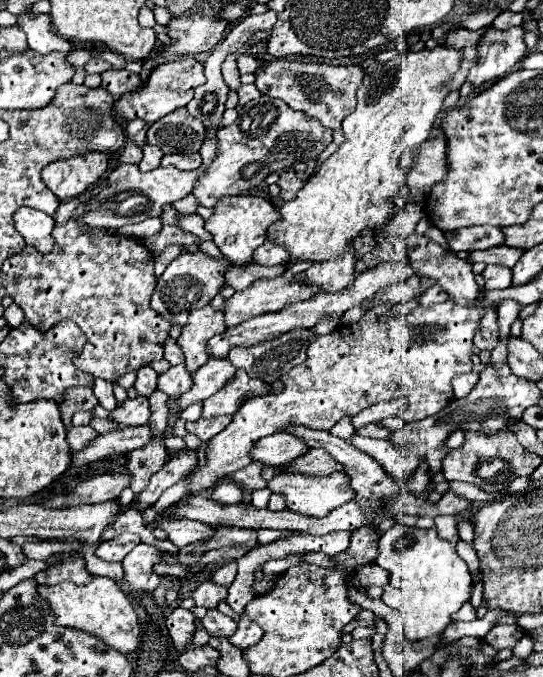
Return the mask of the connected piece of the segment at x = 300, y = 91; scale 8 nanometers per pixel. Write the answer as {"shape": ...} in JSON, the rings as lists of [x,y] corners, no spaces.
{"shape":[[[272,61],[264,63],[264,69],[256,73],[256,87],[260,93],[278,97],[294,111],[302,111],[324,127],[338,131],[342,119],[356,107],[356,85],[360,85],[362,77],[364,71],[358,65],[332,67],[306,61]]]}

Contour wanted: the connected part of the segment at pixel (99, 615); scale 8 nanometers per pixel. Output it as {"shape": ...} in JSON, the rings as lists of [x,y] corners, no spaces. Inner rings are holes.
{"shape":[[[94,577],[84,585],[62,581],[58,585],[38,585],[38,591],[40,597],[44,597],[50,603],[58,625],[68,625],[74,629],[84,629],[88,633],[94,633],[120,653],[130,653],[138,647],[140,643],[138,617],[116,581],[108,577]]]}

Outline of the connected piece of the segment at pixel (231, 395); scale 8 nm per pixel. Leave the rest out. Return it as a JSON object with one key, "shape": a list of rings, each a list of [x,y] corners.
{"shape":[[[238,369],[236,381],[230,381],[220,393],[214,393],[212,397],[204,399],[204,417],[212,415],[234,415],[238,407],[246,401],[248,395],[266,395],[270,393],[272,387],[264,381],[252,379],[248,373]]]}

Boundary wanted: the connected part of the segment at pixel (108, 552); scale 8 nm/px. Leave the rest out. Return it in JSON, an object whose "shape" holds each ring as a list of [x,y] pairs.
{"shape":[[[122,533],[118,535],[116,539],[112,541],[106,541],[102,543],[94,555],[100,557],[100,559],[106,559],[106,561],[122,561],[126,557],[126,553],[136,547],[140,543],[140,535],[132,535],[132,533]]]}

